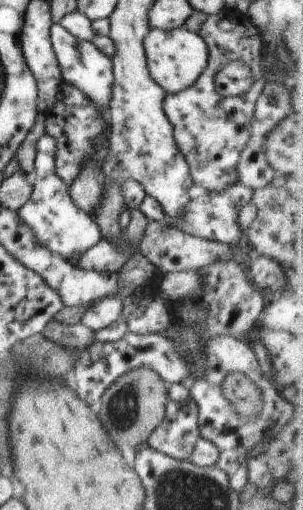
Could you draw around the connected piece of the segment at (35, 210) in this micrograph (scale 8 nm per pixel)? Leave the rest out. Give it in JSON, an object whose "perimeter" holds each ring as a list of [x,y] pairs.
{"perimeter":[[[48,134],[38,139],[36,143],[35,168],[33,191],[30,200],[17,210],[20,220],[36,234],[36,240],[52,254],[71,261],[76,254],[84,254],[89,248],[98,244],[102,238],[100,228],[95,218],[88,216],[84,210],[80,210],[72,196],[69,186],[64,184],[56,174],[56,152],[58,152],[57,140]]]}

